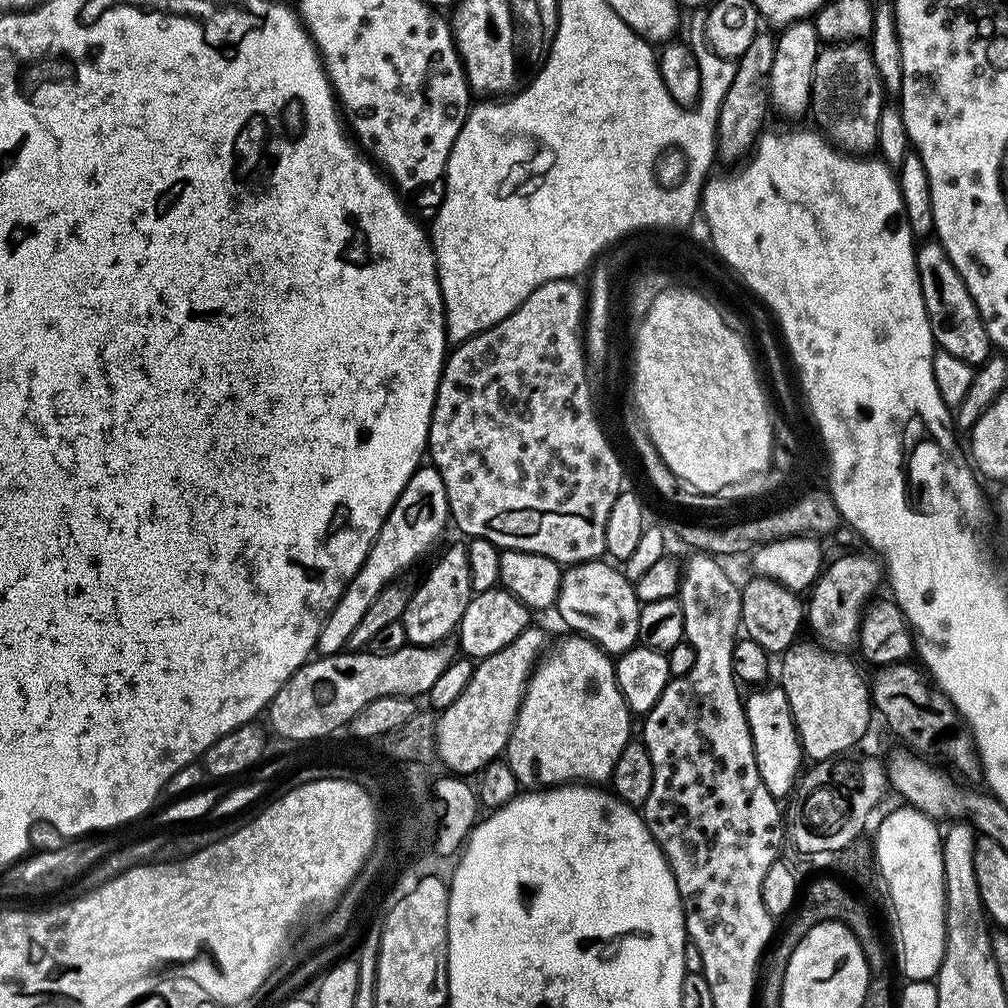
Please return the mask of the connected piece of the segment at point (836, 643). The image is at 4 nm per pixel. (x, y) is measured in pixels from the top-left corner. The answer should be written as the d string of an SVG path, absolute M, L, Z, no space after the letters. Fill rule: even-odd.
M875 555L840 556L829 563L816 579L806 600L806 624L823 647L848 650L857 643L864 613L873 603L876 591L882 588L882 564Z

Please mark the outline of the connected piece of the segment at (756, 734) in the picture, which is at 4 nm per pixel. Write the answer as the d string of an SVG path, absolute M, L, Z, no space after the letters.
M757 687L747 693L744 700L744 713L750 726L750 734L754 742L754 758L758 762L758 774L762 774L762 782L766 782L766 790L777 798L791 797L801 775L800 763L805 763L806 757L800 746L800 739L794 726L794 718L790 710L790 702L784 689Z

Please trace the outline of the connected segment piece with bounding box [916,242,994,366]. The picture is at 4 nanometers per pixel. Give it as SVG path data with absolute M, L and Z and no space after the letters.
M921 244L924 245L916 248L916 273L920 279L935 347L946 354L954 354L954 358L962 358L962 362L973 366L987 363L993 355L994 345L986 334L986 326L978 314L978 306L974 306L974 298L970 298L970 290L966 290L966 282L962 282L962 274L954 270L954 262L950 262L941 244Z

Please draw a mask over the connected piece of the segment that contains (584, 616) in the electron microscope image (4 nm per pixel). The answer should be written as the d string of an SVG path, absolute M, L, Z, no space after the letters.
M603 559L588 560L584 564L565 567L554 608L560 611L561 618L572 627L569 629L573 633L595 640L609 654L619 654L637 647L641 603L633 581L619 567L604 563Z

